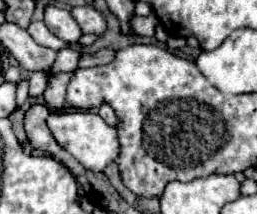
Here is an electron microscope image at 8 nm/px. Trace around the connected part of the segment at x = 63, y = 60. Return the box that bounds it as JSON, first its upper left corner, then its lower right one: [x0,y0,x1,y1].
[53,48,81,72]

